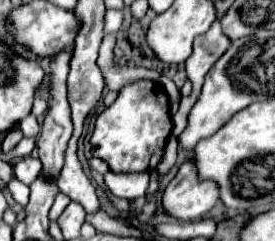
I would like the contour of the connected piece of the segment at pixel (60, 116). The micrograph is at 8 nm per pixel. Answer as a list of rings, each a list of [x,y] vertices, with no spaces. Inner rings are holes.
[[[66,48],[66,52],[60,52],[54,56],[52,60],[52,74],[50,74],[50,82],[52,82],[52,100],[50,100],[50,110],[44,118],[44,124],[42,124],[42,132],[36,140],[36,146],[38,146],[38,152],[40,152],[40,160],[42,160],[42,172],[48,176],[48,178],[58,178],[62,166],[64,166],[64,154],[66,154],[66,148],[68,148],[68,140],[72,138],[72,132],[74,132],[74,126],[72,126],[72,118],[70,118],[70,106],[68,106],[68,100],[66,100],[66,76],[68,76],[68,62],[72,58],[72,48]]]

